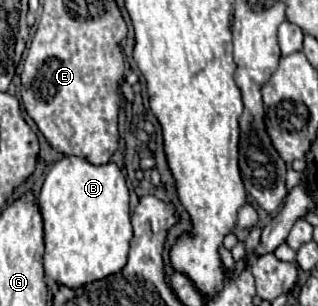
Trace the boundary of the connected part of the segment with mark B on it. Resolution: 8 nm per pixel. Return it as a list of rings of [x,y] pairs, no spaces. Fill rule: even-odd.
[[[75,155],[59,159],[45,177],[39,207],[45,227],[43,263],[51,279],[67,287],[81,287],[125,267],[133,227],[129,189],[117,163],[91,165],[85,157]]]

